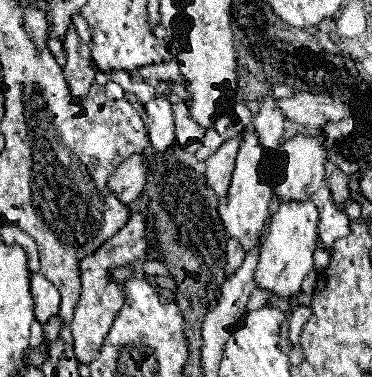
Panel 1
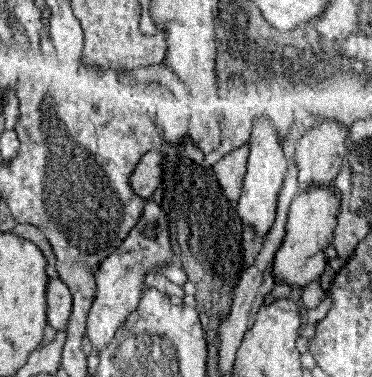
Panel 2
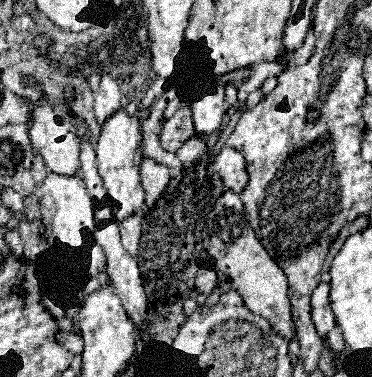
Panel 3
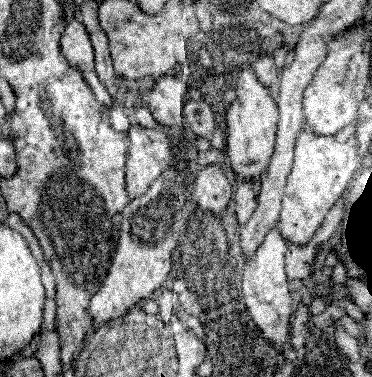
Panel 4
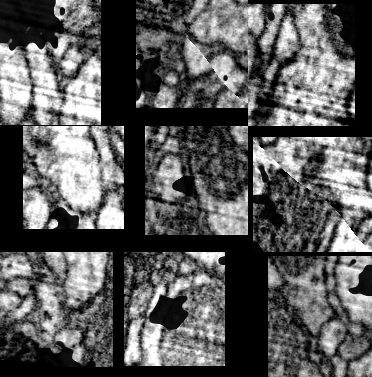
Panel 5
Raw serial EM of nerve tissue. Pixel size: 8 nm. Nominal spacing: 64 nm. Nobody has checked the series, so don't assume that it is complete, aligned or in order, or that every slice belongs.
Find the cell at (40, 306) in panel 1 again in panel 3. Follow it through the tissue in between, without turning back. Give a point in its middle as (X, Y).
(321, 317)

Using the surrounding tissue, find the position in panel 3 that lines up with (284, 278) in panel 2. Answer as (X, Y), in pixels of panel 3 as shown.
(99, 278)

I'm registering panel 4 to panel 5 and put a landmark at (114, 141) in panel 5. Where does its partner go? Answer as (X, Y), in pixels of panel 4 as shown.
(269, 164)

